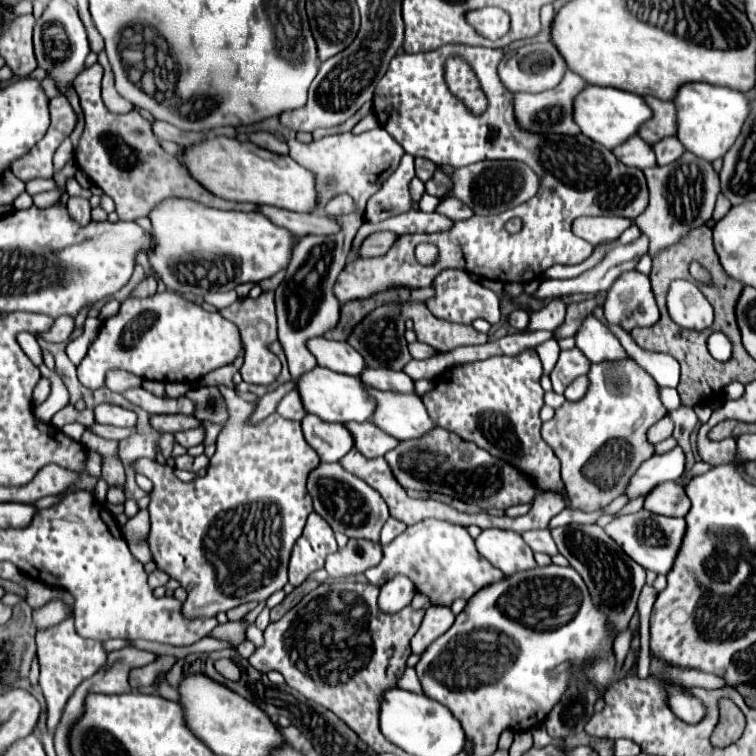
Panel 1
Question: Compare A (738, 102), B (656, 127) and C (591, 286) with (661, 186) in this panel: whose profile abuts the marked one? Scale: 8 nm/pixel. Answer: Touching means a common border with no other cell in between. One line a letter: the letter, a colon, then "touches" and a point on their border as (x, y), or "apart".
A: touches (699, 157)
B: apart
C: touches (648, 241)

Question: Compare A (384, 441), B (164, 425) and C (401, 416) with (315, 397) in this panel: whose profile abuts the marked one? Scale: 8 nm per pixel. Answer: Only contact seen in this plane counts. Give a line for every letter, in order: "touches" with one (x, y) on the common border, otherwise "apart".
A: touches (358, 421)
B: apart
C: touches (376, 405)

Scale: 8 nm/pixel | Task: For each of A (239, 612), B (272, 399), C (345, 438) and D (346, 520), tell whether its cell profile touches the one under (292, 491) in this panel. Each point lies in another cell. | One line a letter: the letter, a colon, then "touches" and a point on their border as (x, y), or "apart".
A: touches (242, 604)
B: touches (261, 420)
C: touches (308, 442)
D: touches (307, 490)

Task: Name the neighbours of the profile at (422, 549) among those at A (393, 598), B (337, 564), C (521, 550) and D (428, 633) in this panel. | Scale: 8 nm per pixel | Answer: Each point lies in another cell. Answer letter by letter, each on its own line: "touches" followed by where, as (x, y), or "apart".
A: touches (406, 576)
B: touches (379, 562)
C: touches (487, 560)
D: touches (440, 604)

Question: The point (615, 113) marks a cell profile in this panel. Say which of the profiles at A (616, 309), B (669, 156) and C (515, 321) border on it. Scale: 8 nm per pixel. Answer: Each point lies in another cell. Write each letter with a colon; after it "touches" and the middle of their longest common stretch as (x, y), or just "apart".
A: apart
B: apart
C: apart

